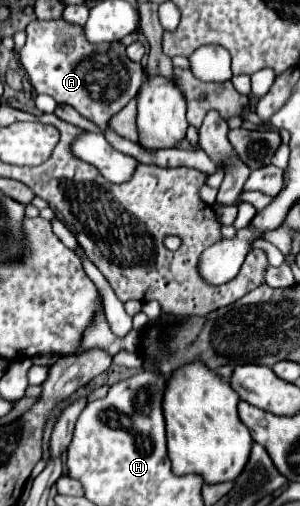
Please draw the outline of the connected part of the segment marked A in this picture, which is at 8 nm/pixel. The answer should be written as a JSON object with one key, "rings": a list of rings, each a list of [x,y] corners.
{"rings":[[[33,19],[27,25],[27,43],[19,51],[19,61],[21,67],[27,71],[31,85],[37,93],[45,93],[53,97],[57,103],[65,103],[75,111],[79,111],[85,119],[89,119],[103,131],[105,139],[113,147],[117,147],[117,151],[137,159],[139,163],[161,165],[161,167],[189,165],[189,167],[197,167],[197,171],[205,171],[205,175],[217,171],[215,163],[201,149],[199,151],[185,151],[185,149],[145,151],[141,149],[141,145],[131,143],[109,129],[111,117],[119,113],[139,93],[143,81],[143,65],[127,57],[123,43],[119,41],[89,43],[81,25],[73,25],[63,19],[49,19],[49,21]]]}

